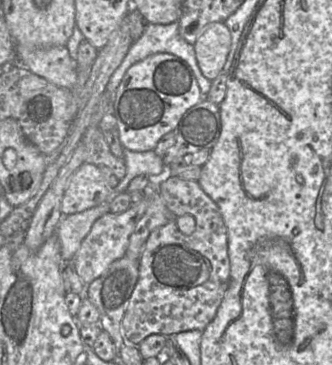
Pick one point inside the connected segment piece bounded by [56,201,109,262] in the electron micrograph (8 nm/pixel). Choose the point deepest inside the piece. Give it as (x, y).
(72, 229)

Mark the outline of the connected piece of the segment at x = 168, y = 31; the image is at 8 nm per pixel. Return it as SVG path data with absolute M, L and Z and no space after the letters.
M178 21L169 24L147 23L142 36L130 47L121 64L112 74L107 85L107 93L115 94L127 70L135 63L156 53L168 53L185 61L196 77L201 93L206 96L211 81L201 72L192 44L179 33Z

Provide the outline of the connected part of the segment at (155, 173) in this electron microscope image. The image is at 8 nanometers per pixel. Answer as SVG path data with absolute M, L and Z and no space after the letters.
M123 149L123 159L126 164L126 174L113 190L114 194L126 192L130 181L137 176L146 175L150 178L150 182L154 183L155 180L167 175L167 167L162 157L158 156L153 150L136 152Z

